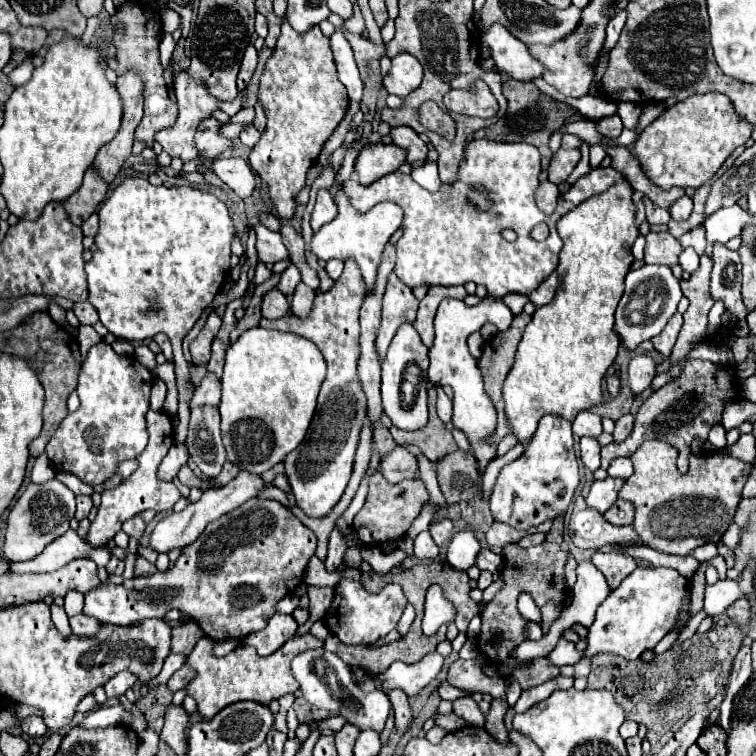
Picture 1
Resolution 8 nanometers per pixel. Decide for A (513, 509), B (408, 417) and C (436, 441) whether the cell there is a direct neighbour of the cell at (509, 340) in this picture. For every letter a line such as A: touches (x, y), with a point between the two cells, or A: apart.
A: apart
B: apart
C: apart

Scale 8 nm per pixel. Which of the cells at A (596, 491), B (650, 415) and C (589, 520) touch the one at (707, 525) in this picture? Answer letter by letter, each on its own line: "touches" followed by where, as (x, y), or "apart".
A: touches (621, 488)
B: touches (655, 439)
C: touches (636, 533)

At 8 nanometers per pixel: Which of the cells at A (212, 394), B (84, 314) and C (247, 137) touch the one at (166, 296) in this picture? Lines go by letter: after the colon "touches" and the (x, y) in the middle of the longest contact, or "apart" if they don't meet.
A: touches (190, 397)
B: touches (94, 307)
C: apart

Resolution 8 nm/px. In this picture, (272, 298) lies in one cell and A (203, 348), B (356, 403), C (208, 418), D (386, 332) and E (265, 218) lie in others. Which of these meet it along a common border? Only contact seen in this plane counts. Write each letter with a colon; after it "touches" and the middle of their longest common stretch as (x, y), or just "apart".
A: apart
B: touches (277, 318)
C: apart
D: apart
E: apart

